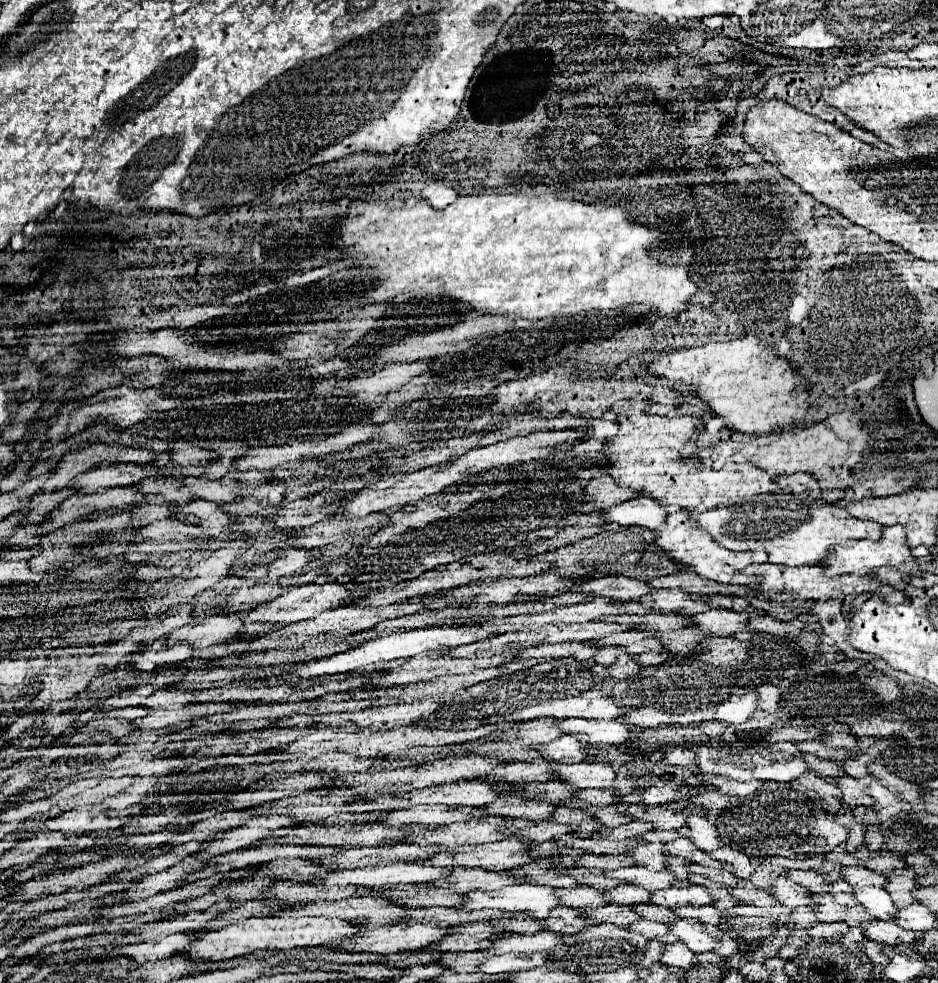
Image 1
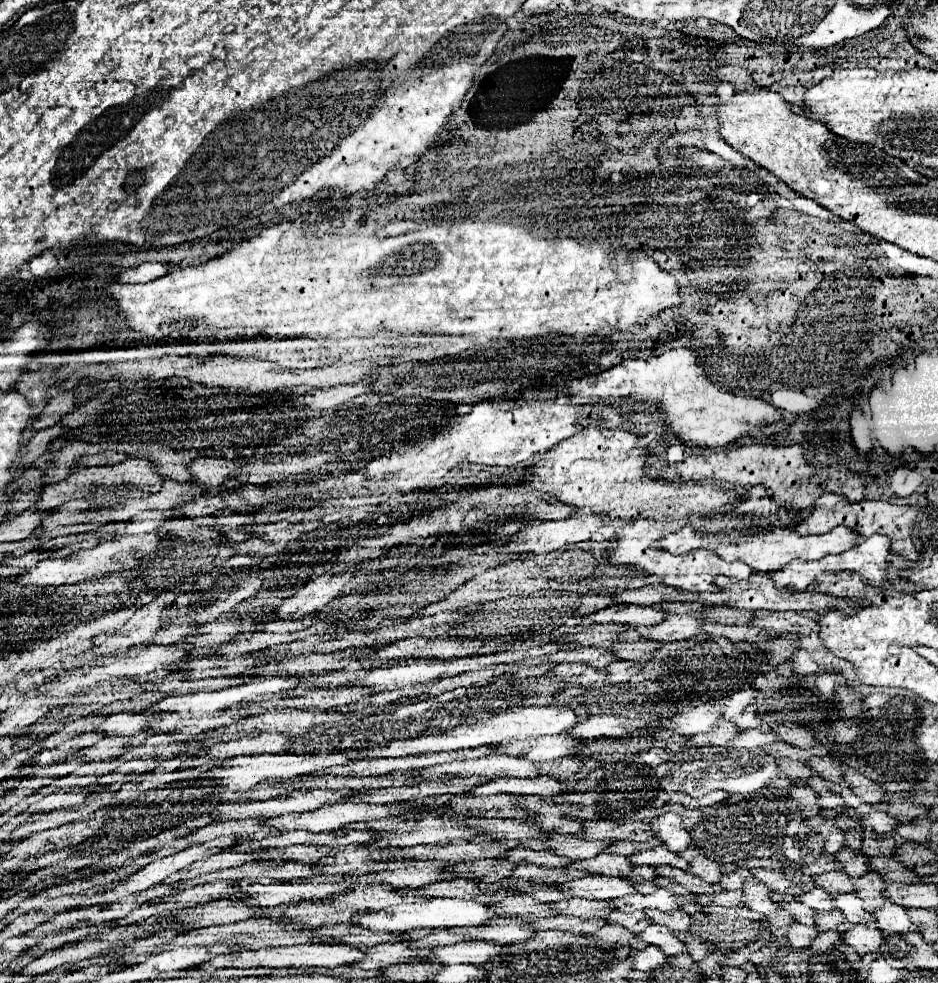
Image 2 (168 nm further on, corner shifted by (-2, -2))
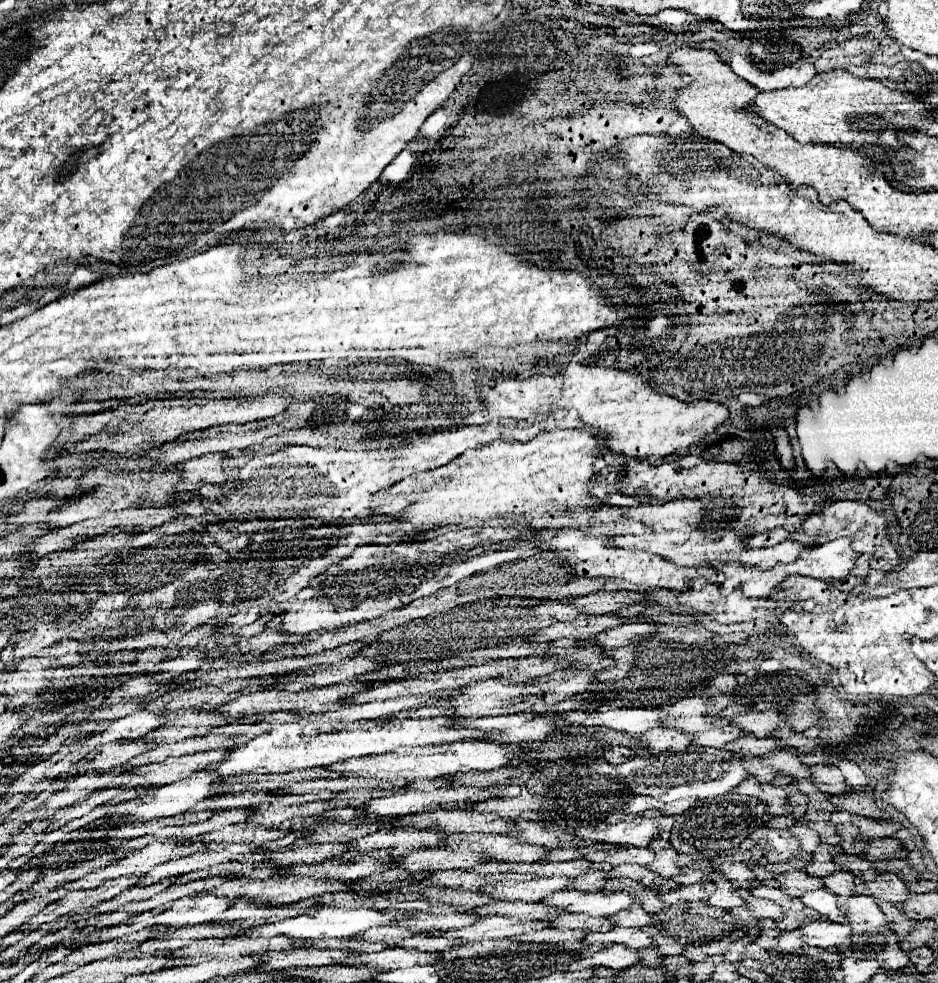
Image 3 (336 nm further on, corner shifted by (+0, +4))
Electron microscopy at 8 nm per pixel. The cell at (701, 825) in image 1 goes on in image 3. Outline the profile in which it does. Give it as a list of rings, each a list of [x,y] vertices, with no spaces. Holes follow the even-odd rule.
[[[638,815],[632,821],[620,821],[608,825],[604,831],[578,831],[578,839],[592,839],[602,843],[626,843],[632,847],[650,847],[654,839],[660,837],[658,819]]]

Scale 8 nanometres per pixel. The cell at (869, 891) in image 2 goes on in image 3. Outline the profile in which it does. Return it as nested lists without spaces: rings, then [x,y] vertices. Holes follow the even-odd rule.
[[[838,871],[838,873],[830,875],[830,877],[826,877],[824,885],[826,885],[828,891],[834,891],[836,895],[842,897],[842,901],[846,901],[848,897],[854,895],[854,891],[852,891],[854,881],[856,881],[856,877],[850,871]]]

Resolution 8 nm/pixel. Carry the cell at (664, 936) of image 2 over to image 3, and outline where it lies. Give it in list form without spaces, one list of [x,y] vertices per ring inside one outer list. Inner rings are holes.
[[[616,927],[608,932],[589,933],[583,942],[586,945],[624,943],[624,945],[634,947],[634,949],[646,949],[646,947],[654,945],[654,941],[648,937],[648,933],[644,933],[642,929],[636,929],[636,927],[632,927],[632,929]]]

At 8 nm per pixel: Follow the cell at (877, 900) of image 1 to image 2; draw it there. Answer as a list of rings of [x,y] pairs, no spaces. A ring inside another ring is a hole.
[[[844,893],[844,895],[834,895],[834,909],[838,909],[850,923],[862,923],[866,927],[876,927],[876,921],[872,915],[864,909],[862,899],[858,899],[854,893]]]

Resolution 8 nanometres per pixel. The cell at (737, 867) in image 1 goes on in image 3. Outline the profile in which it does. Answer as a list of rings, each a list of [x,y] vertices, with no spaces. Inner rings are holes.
[[[654,839],[650,849],[656,851],[656,861],[648,865],[648,869],[664,875],[664,877],[676,877],[682,873],[682,867],[678,865],[680,853],[670,845],[668,839]]]

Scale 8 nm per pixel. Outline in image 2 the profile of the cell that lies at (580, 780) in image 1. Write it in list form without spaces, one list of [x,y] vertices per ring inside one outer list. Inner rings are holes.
[[[536,777],[536,779],[498,779],[492,783],[482,783],[478,787],[472,787],[468,795],[540,795],[540,797],[552,797],[560,793],[560,783],[556,783],[554,777]]]

